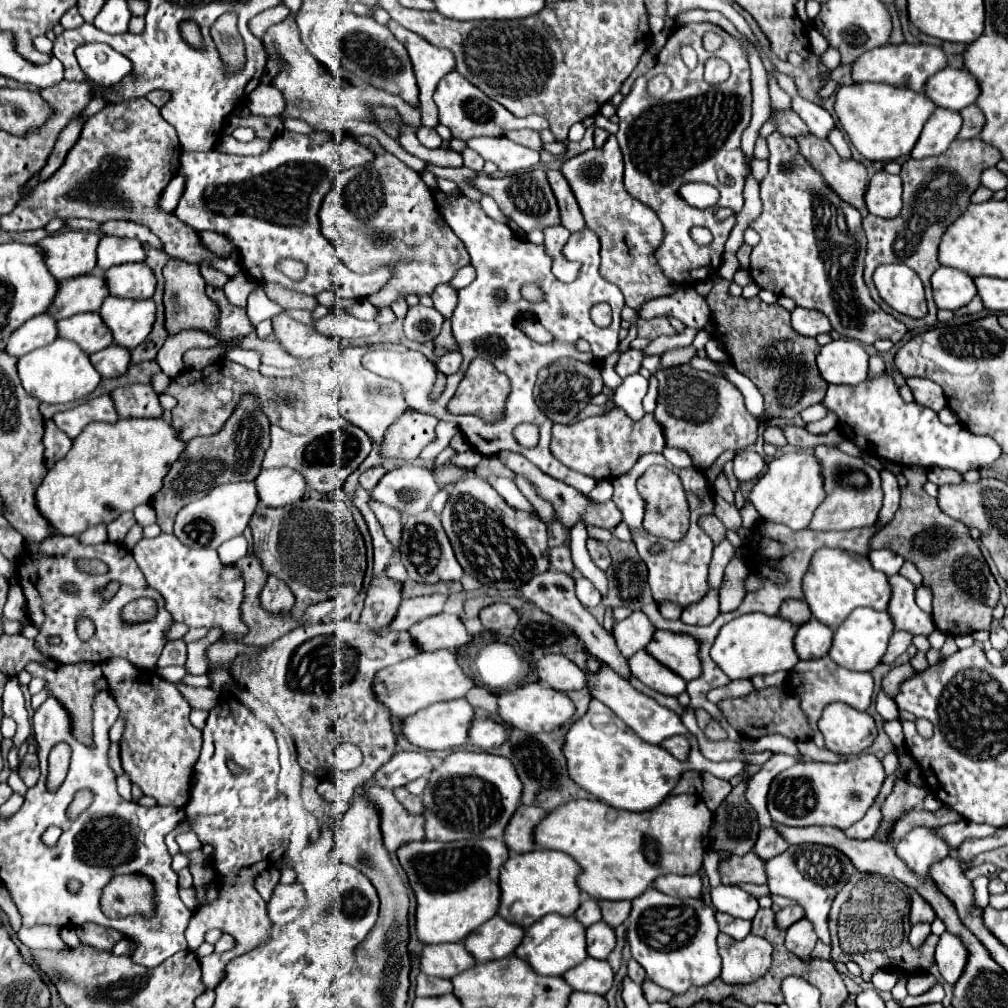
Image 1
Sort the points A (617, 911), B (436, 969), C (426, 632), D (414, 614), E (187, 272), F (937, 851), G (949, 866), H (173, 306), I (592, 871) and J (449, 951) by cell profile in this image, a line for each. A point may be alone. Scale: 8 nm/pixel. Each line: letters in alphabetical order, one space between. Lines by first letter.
A
B J
C
D
E H
F
G
I

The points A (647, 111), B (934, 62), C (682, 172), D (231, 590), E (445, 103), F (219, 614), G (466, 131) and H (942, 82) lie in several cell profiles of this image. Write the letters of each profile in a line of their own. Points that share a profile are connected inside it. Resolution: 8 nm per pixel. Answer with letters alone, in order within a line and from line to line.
A C
B
D F
E G
H

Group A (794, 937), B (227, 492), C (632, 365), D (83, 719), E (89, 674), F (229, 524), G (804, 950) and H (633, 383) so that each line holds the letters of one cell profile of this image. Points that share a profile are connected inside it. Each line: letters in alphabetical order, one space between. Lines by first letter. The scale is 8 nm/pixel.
A G
B F
C
D E
H

